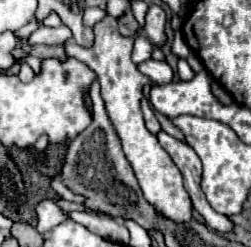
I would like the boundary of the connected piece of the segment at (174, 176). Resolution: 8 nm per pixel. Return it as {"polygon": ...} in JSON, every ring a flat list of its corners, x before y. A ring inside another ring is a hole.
{"polygon":[[106,16,102,22,98,22,94,26,94,34,96,34,96,42,92,48,82,48,82,46,76,46,74,40,68,40,64,44,64,54,66,54,66,58,82,60,98,74,106,112,108,112,110,122,114,124,114,130,122,142,122,150,124,150,128,162,132,164,134,176,138,178,144,198,156,208,156,212,162,218,172,220,176,224,186,224,192,220,192,202,184,190,182,174,176,168,176,164,172,162,172,158,166,154,166,150,158,144,158,138,154,134,150,134,144,124,140,102,144,96,142,88,146,84,146,76,138,70,138,66,130,58,134,36,133,38,132,36,130,38,122,36,118,32,116,20,110,16]]}

